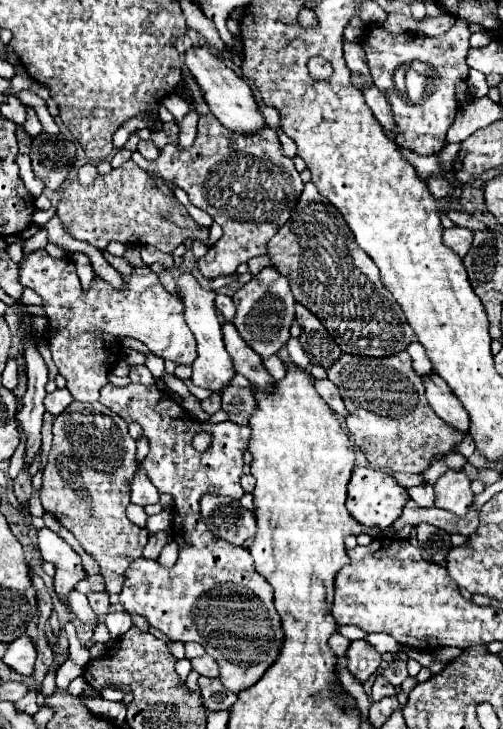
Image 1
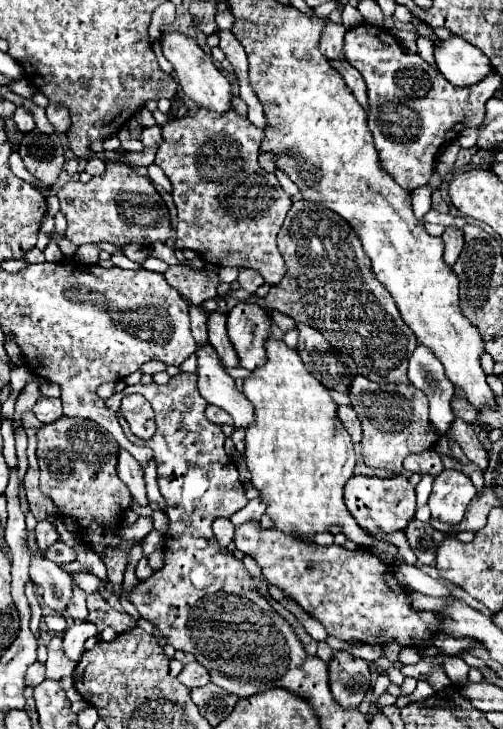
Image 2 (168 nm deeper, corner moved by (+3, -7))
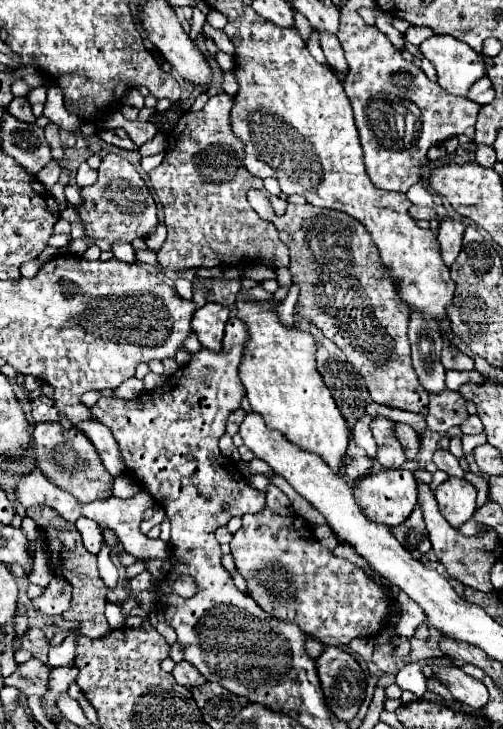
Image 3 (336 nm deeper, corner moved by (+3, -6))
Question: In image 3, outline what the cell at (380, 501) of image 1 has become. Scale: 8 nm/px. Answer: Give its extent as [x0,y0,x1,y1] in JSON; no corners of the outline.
[353,470,419,528]

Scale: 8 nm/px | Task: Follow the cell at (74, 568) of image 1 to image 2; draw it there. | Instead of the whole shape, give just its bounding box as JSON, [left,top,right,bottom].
[71,573,101,593]

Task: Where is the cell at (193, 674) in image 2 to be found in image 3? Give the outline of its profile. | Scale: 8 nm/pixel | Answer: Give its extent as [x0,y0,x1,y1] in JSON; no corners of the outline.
[173,662,207,688]

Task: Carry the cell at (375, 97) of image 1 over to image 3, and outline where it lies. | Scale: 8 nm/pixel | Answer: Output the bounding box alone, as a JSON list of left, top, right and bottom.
[321,34,349,76]

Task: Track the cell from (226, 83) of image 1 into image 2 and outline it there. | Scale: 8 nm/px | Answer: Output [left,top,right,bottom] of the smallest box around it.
[161,31,231,113]

